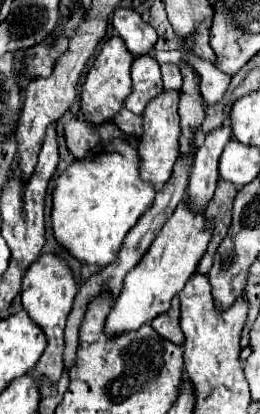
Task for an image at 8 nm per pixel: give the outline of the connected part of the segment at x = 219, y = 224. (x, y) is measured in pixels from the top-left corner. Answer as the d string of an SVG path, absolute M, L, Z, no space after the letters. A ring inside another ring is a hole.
M221 178L219 184L217 184L217 190L215 190L215 196L211 198L209 208L205 212L209 218L213 218L213 228L215 230L213 230L213 238L209 242L209 248L203 256L203 260L199 262L197 272L205 274L213 264L213 256L215 256L215 252L217 252L217 248L219 248L219 244L221 244L223 236L227 234L229 224L231 224L231 210L233 210L235 196L237 196L237 186Z

